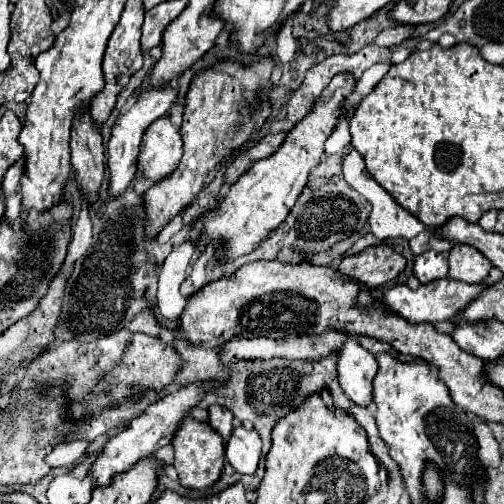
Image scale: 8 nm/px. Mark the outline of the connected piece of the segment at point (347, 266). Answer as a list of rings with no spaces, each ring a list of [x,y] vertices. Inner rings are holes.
[[[387,244],[365,248],[355,256],[345,256],[337,266],[341,274],[369,288],[377,288],[391,282],[403,272],[403,268],[405,268],[405,258]]]

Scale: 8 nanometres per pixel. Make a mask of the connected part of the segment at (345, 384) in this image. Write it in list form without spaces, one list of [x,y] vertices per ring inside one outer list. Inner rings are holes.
[[[347,340],[339,352],[337,362],[339,384],[357,406],[369,406],[373,402],[373,378],[377,374],[377,360],[355,340]]]

